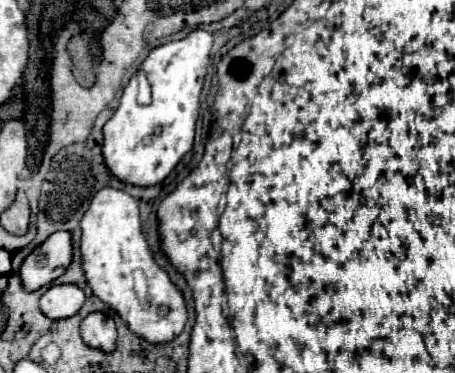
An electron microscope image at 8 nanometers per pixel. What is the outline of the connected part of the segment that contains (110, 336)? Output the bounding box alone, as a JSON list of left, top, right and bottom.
[82,312,116,352]

